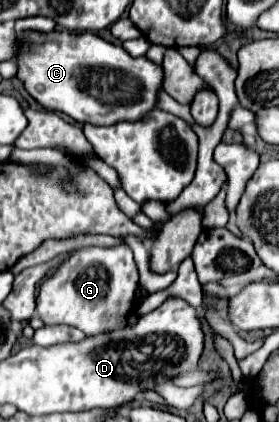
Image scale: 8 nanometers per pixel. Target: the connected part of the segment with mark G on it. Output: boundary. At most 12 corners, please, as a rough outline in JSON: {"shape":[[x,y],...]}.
{"shape":[[127,244],[79,248],[41,282],[45,324],[85,336],[127,324]]}

